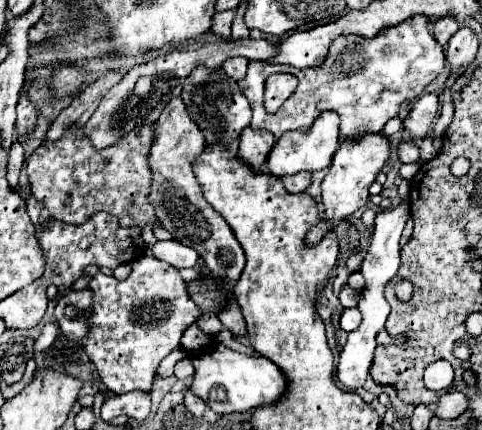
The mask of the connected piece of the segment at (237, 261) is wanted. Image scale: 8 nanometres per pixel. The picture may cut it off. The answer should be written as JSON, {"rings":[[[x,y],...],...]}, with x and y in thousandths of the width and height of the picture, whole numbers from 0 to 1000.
{"rings":[[[376,226],[355,230],[326,277],[326,323],[309,351],[309,393],[317,402],[309,472],[322,481],[334,523],[359,547],[363,560],[409,579],[413,598],[425,607],[425,621],[446,644],[488,658],[504,630],[508,588],[479,528],[471,528],[471,514],[463,514],[454,495],[442,491],[413,444],[409,416],[400,407],[400,374],[421,356],[421,347],[421,309],[392,277]]]}

